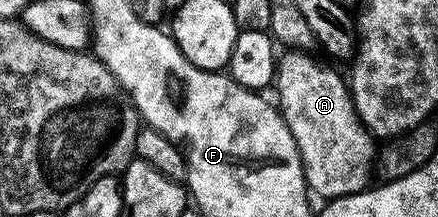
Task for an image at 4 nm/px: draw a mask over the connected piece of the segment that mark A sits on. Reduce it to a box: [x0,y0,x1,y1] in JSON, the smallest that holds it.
[274,51,377,199]

